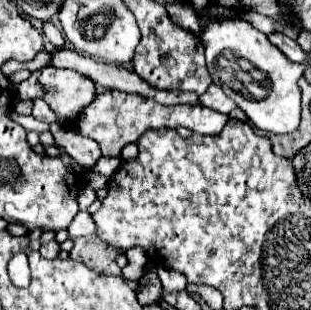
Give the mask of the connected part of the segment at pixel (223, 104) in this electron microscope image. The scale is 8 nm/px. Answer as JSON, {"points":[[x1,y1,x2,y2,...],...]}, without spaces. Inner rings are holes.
{"points":[[211,84,211,86,209,86,209,90,207,90,205,94,201,94,201,96,199,96,199,102,201,102,203,106,213,108,213,110,223,112,223,114,229,114,231,110,235,110,235,108,237,108,237,104,233,104,217,84]]}

